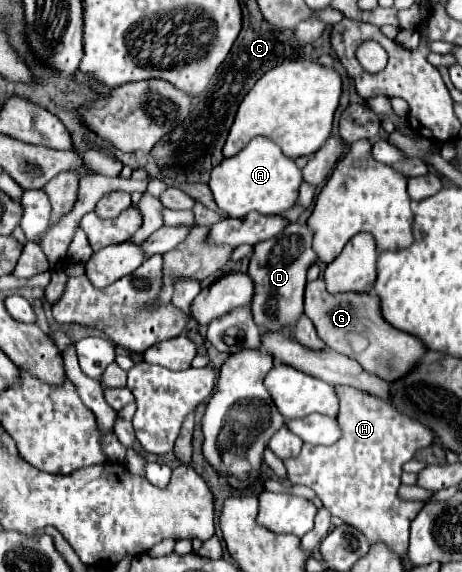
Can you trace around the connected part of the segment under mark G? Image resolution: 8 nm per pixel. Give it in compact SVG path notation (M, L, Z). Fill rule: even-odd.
M315 279L307 283L307 289L305 289L305 313L313 321L317 335L327 347L359 361L359 365L367 373L379 375L387 383L407 377L419 365L421 357L427 353L427 347L423 345L419 337L399 331L383 319L381 301L377 295L369 295L369 293L331 295L325 289L325 281ZM361 333L363 333L363 339L361 339Z

